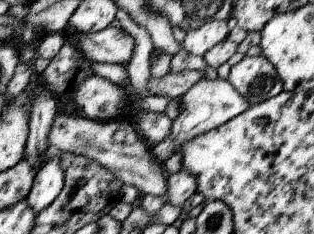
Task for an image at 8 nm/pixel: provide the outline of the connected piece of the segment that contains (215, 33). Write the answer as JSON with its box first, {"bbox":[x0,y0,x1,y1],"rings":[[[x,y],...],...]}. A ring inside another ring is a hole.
{"bbox":[182,20,229,58],"rings":[[[227,20],[207,21],[195,31],[187,32],[182,43],[185,51],[194,58],[203,57],[207,51],[211,51],[215,45],[226,41],[229,35]]]}

